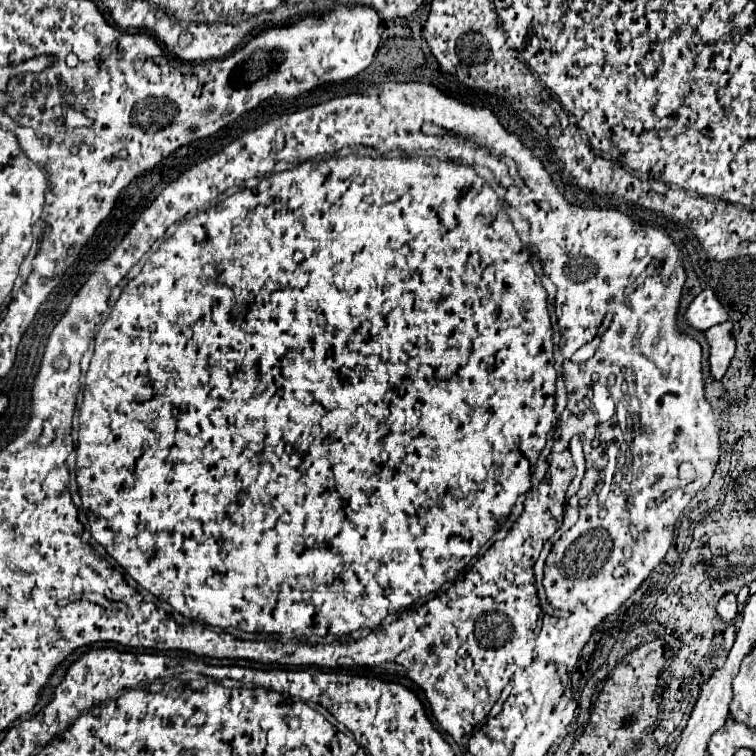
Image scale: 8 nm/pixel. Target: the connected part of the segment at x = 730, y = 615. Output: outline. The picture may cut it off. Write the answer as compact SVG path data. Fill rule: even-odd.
M733 592L725 594L719 604L717 604L717 614L725 620L725 622L731 622L735 616L737 616L737 598Z

